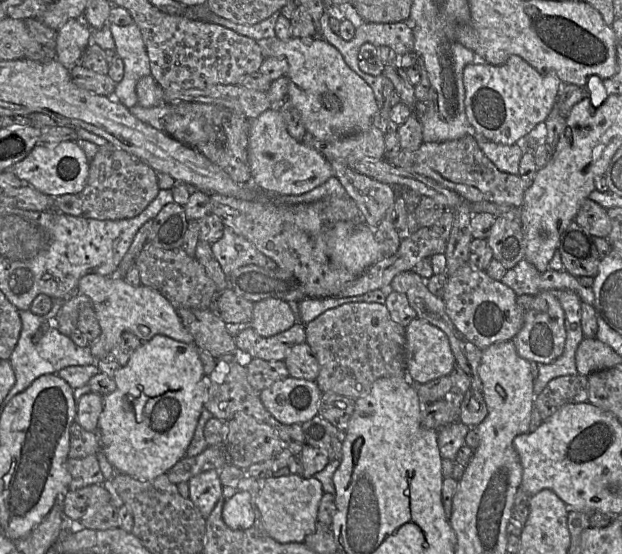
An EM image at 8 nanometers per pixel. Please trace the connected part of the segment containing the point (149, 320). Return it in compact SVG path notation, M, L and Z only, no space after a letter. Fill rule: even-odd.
M87 274L79 280L76 292L90 298L101 328L99 337L90 343L90 352L95 362L109 356L125 332L134 334L142 342L160 334L193 344L193 336L184 327L178 311L164 296L150 287L142 284L133 286L118 277Z

